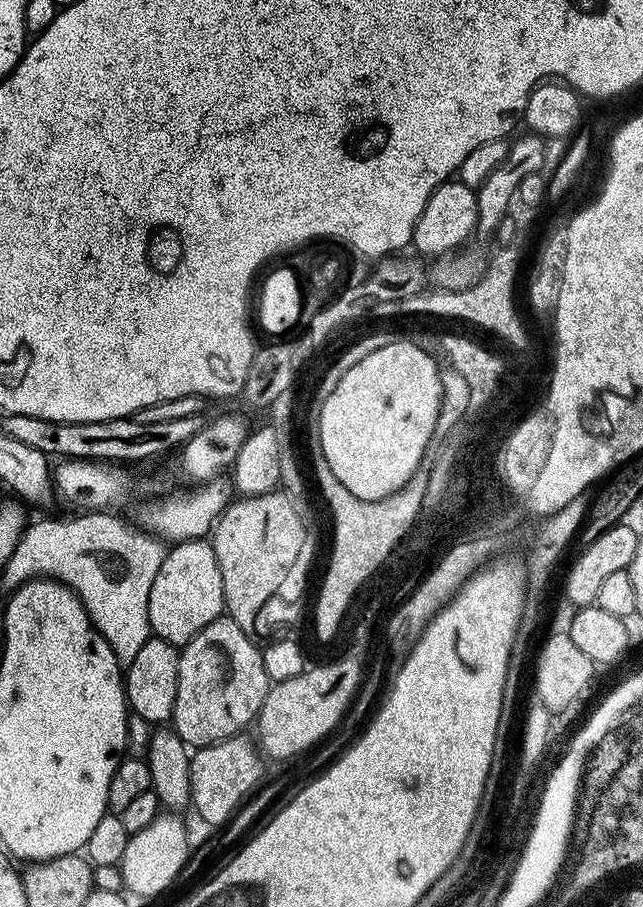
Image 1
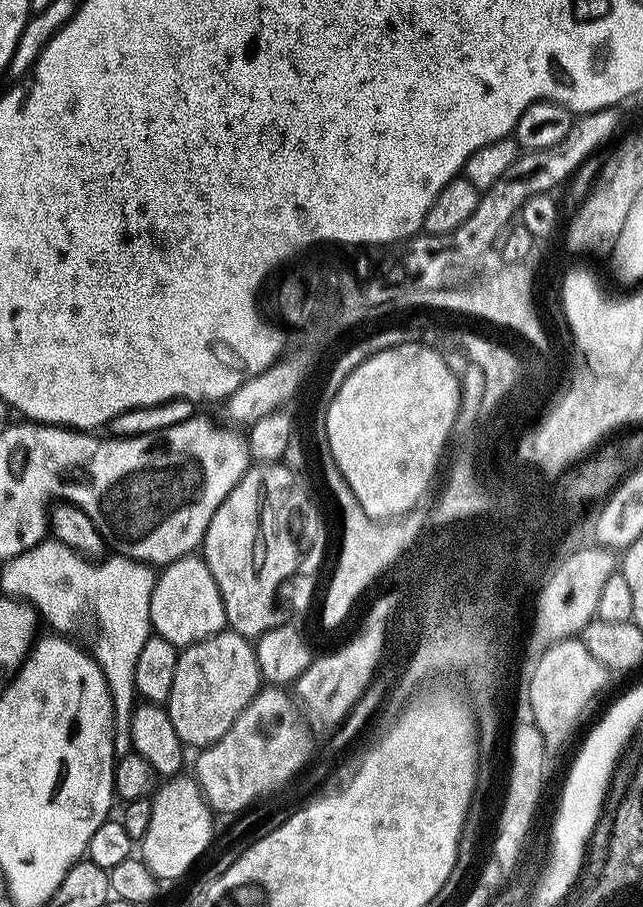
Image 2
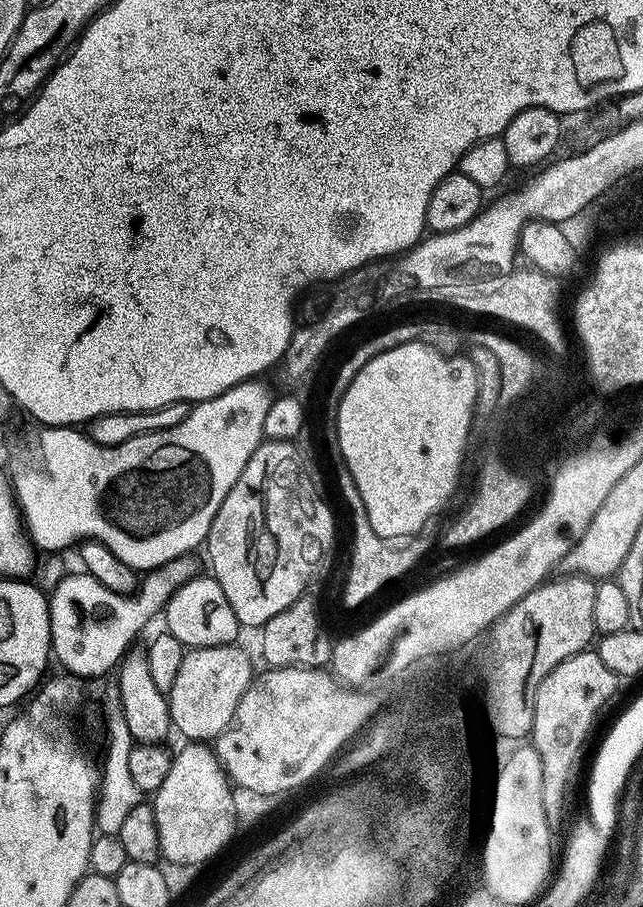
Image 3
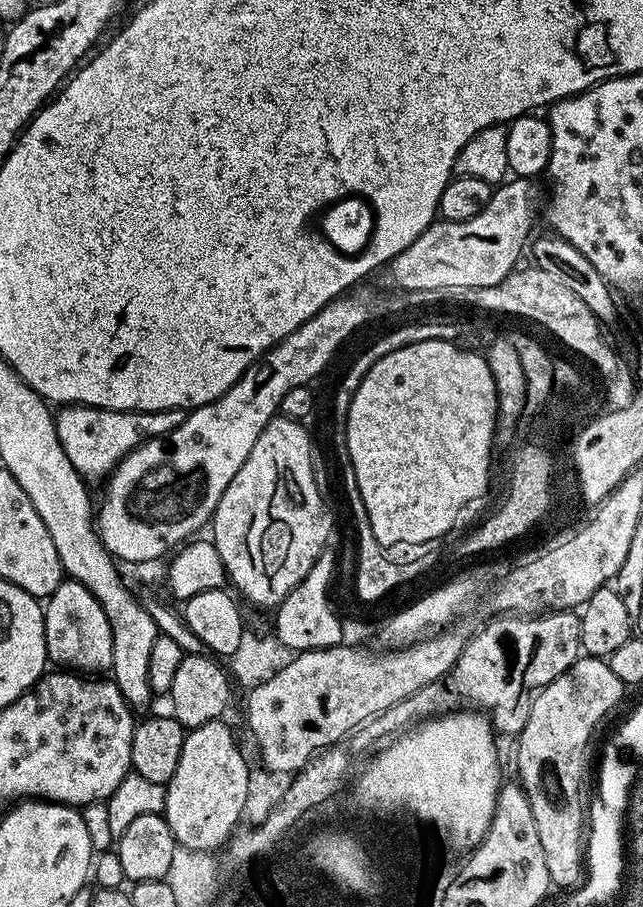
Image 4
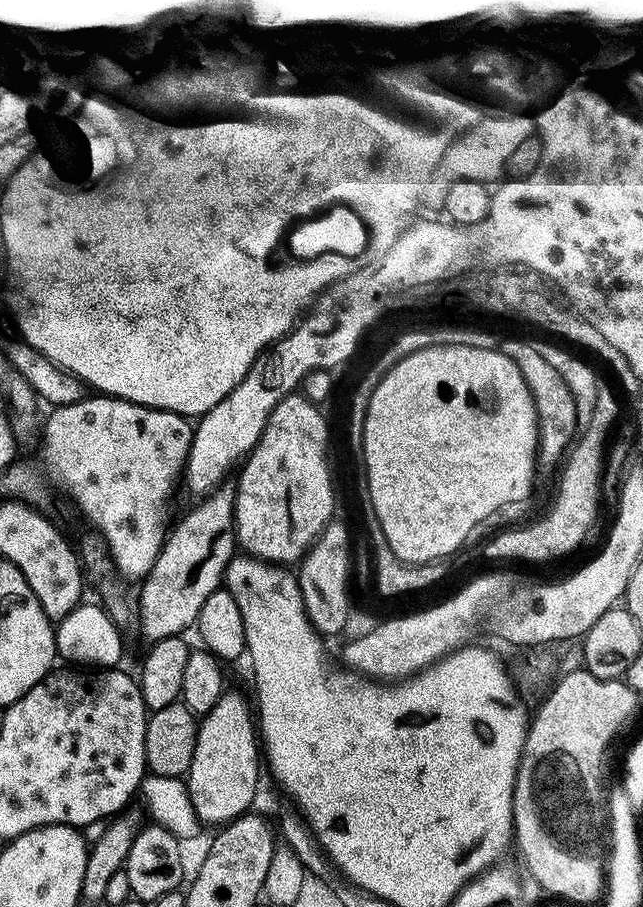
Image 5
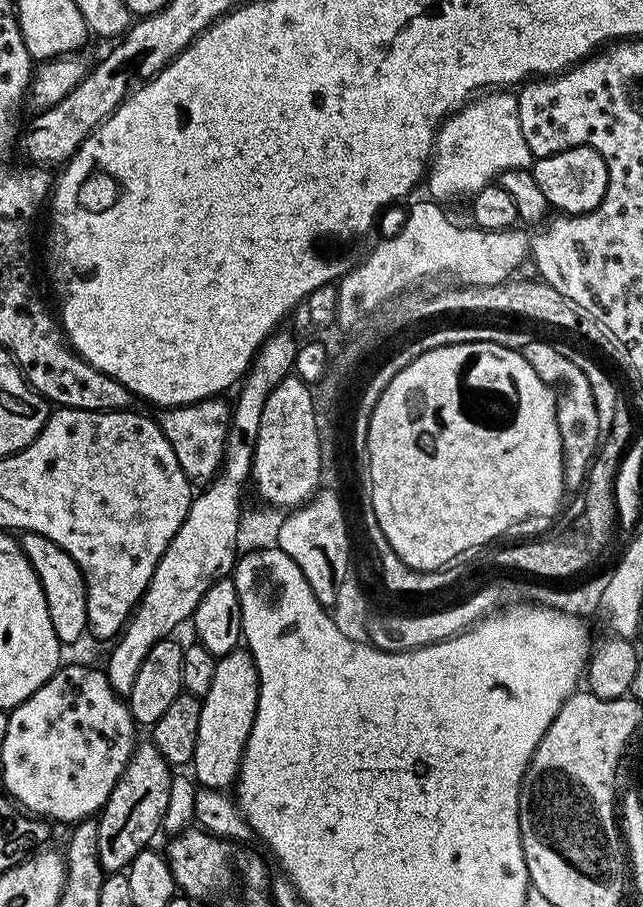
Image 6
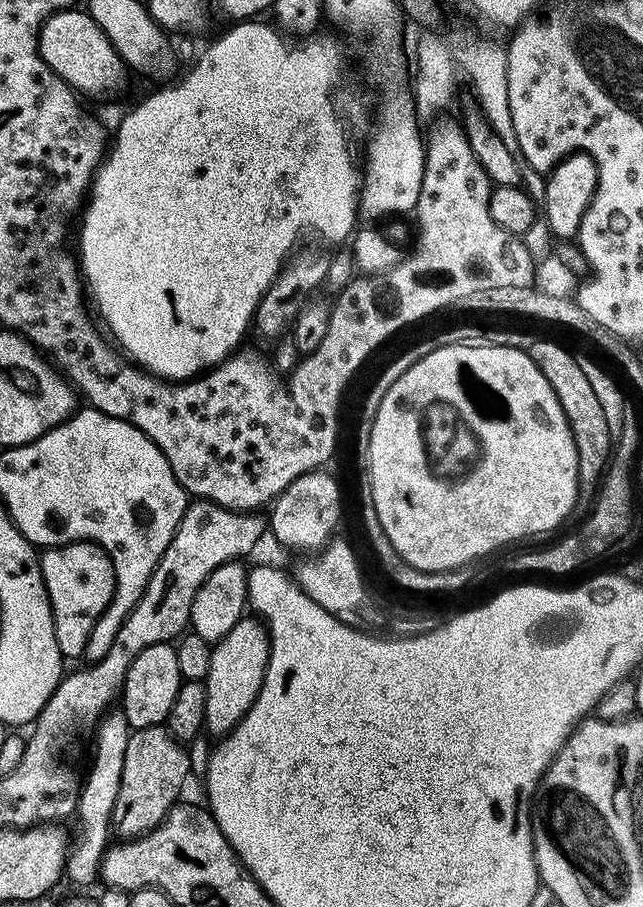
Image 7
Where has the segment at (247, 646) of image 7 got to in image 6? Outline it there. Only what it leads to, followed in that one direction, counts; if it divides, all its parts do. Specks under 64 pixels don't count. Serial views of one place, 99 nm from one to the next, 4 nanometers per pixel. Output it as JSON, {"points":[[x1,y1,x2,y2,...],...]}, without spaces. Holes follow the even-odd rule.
{"points":[[237,650,219,657,214,670,214,682,202,697,202,720,198,722,198,746,190,765,196,771,194,780,205,788,228,790,240,774,244,747,256,717,256,703,260,697,261,678,251,652]]}

